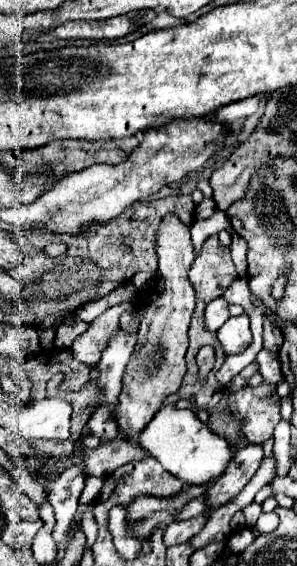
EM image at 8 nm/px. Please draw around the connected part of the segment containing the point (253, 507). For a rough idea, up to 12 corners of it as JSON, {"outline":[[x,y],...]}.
{"outline":[[252,502],[244,510],[246,523],[254,527],[262,507]]}

